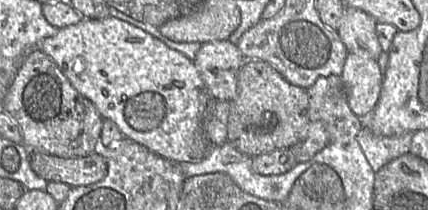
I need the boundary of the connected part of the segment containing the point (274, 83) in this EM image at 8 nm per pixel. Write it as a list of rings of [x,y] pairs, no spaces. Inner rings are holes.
[[[244,61],[238,74],[236,96],[230,101],[226,124],[229,143],[244,154],[257,157],[291,148],[304,136],[309,123],[307,90],[290,84],[267,62]]]

